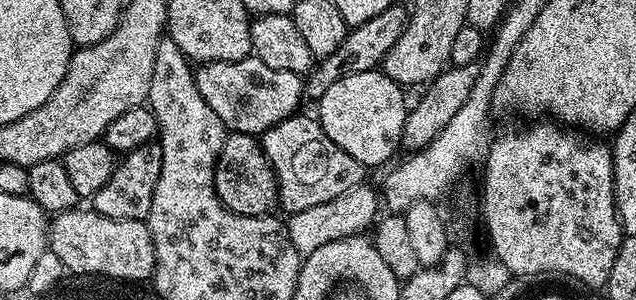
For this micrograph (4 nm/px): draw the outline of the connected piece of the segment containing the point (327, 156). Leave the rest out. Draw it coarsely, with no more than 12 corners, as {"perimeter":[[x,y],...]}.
{"perimeter":[[295,114],[260,137],[286,214],[332,202],[364,165]]}

